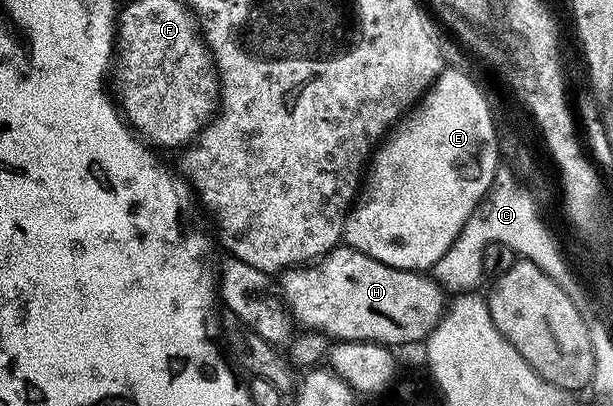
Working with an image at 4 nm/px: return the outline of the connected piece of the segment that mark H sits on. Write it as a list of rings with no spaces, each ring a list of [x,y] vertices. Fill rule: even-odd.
[[[339,246],[330,251],[327,255],[321,257],[317,262],[311,262],[305,266],[296,268],[287,268],[285,272],[281,273],[280,280],[282,280],[282,292],[280,291],[281,299],[284,301],[285,307],[289,311],[295,325],[301,326],[303,329],[311,332],[321,332],[327,338],[333,338],[335,341],[374,341],[377,344],[385,346],[395,346],[394,344],[414,344],[425,341],[426,337],[435,328],[442,319],[444,311],[444,300],[442,304],[442,297],[444,291],[442,286],[431,278],[425,271],[419,270],[417,272],[410,272],[406,268],[393,268],[384,262],[380,262],[376,258],[372,258],[363,252],[357,252],[355,248],[349,246]]]

